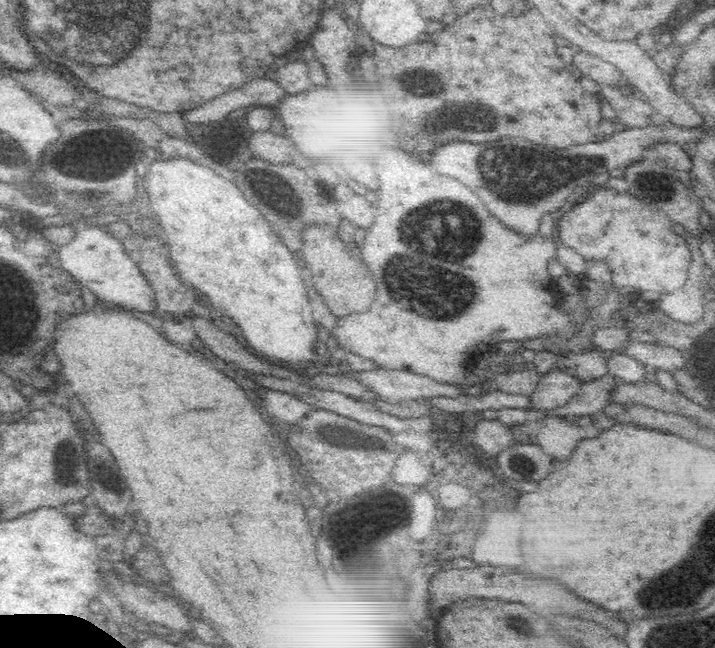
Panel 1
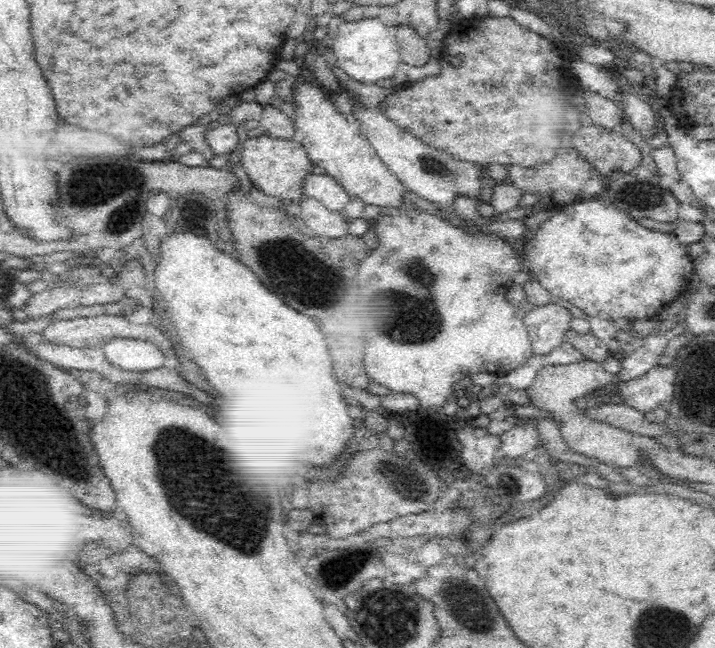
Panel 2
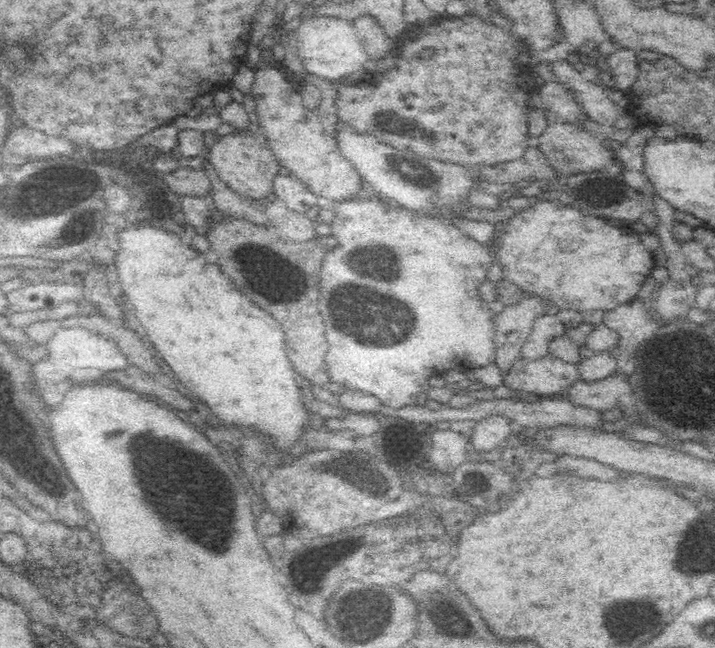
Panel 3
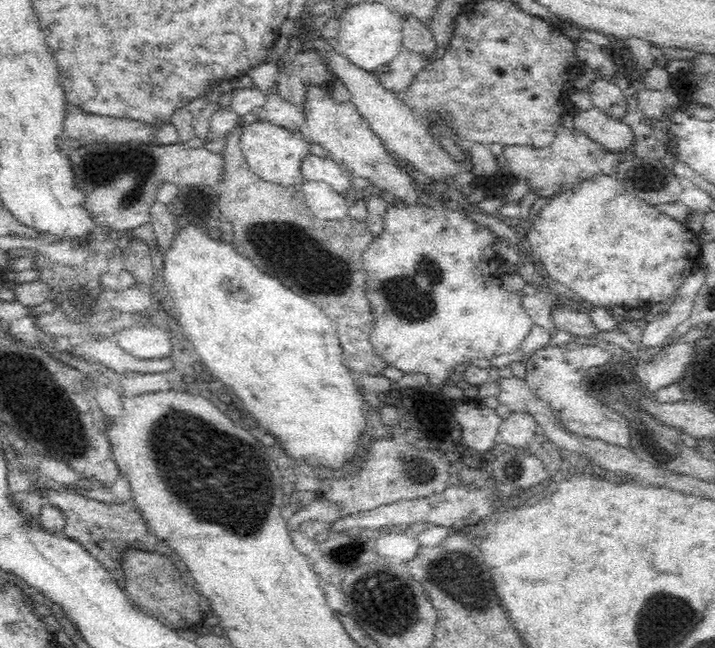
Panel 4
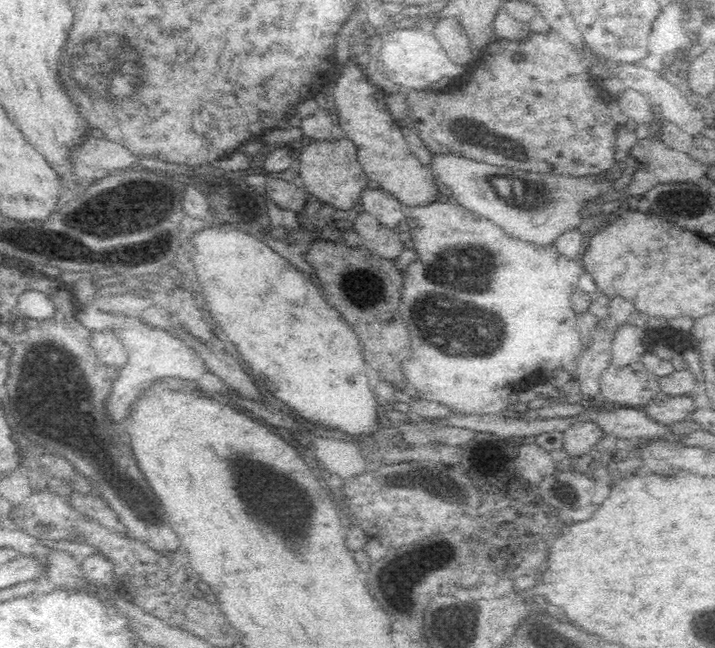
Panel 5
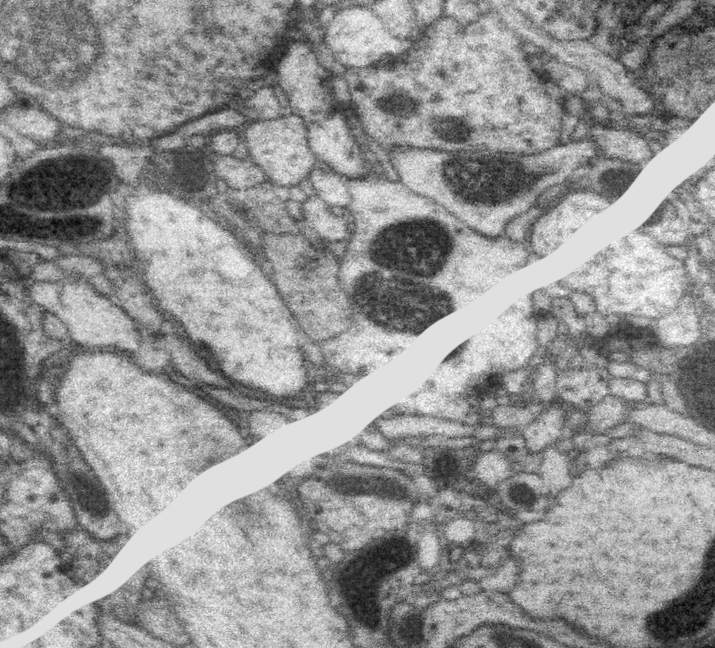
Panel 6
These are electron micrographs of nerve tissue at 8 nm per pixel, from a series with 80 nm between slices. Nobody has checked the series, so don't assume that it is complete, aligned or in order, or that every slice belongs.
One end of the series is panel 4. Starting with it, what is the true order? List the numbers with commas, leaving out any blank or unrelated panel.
4, 2, 3, 5, 6, 1

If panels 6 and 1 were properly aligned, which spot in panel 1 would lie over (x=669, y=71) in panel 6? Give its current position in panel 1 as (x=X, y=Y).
(x=708, y=77)

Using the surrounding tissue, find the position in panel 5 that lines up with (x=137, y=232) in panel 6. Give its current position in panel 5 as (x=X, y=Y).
(x=196, y=258)

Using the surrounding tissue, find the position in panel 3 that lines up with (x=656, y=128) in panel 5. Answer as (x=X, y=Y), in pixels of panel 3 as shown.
(x=571, y=117)

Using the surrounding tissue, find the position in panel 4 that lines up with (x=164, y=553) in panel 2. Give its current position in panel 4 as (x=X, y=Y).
(x=168, y=537)

